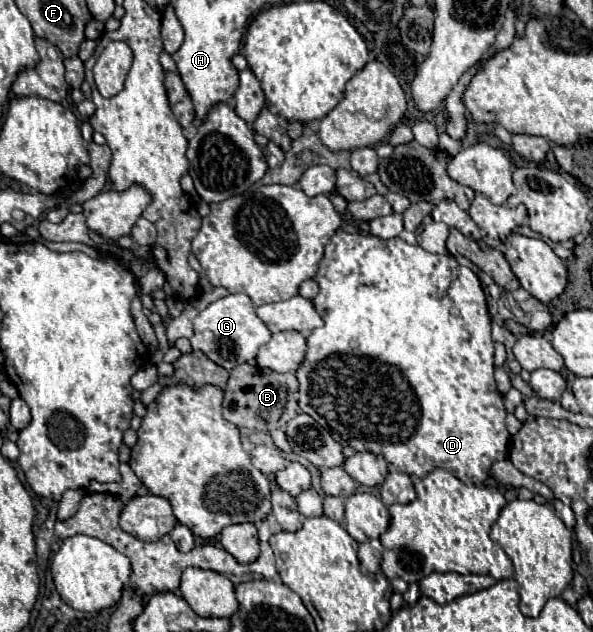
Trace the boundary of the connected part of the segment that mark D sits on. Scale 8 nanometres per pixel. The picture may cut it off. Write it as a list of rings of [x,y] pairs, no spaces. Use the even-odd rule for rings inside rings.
[[[337,230],[329,240],[329,244],[325,246],[325,256],[319,262],[315,280],[319,282],[319,294],[313,298],[313,306],[321,314],[325,326],[315,328],[307,338],[309,348],[301,368],[297,370],[299,408],[307,412],[317,424],[327,428],[339,444],[353,446],[357,452],[369,450],[373,454],[381,454],[389,464],[395,464],[405,474],[425,478],[435,468],[443,468],[469,486],[481,486],[489,476],[489,466],[497,460],[507,458],[511,434],[507,432],[505,426],[507,412],[503,406],[503,396],[497,392],[497,384],[493,378],[495,344],[491,340],[491,316],[487,312],[485,294],[475,272],[467,266],[461,266],[451,254],[433,254],[417,244],[415,246],[407,244],[401,238],[381,240],[371,234],[363,236],[363,234],[347,234],[343,230]]]

